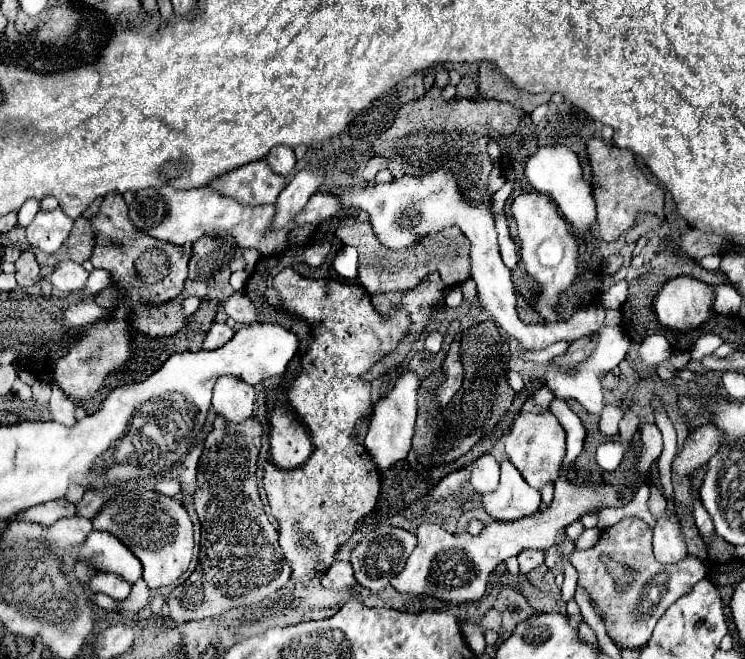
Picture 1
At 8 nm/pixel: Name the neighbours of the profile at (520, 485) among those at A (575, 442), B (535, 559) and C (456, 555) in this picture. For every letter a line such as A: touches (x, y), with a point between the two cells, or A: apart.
A: apart
B: apart
C: touches (518, 518)

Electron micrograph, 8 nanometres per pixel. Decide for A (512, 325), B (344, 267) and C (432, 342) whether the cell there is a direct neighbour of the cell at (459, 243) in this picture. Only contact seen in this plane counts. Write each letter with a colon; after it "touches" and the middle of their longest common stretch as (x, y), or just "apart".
A: touches (424, 236)
B: touches (357, 258)
C: apart

